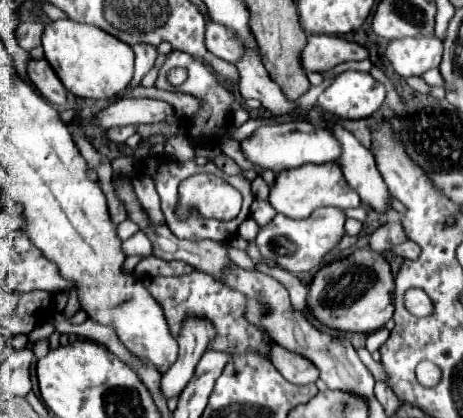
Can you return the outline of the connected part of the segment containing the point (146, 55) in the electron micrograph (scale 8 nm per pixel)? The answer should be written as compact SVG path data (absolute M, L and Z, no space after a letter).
M136 44L132 50L136 54L136 70L134 70L132 88L136 88L136 86L140 86L140 80L148 74L148 70L154 66L158 52L156 52L156 46L152 46L152 44Z

